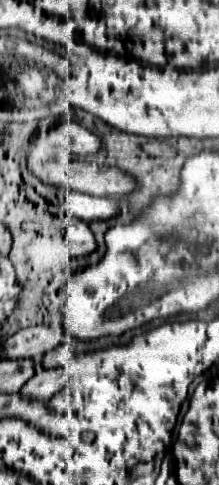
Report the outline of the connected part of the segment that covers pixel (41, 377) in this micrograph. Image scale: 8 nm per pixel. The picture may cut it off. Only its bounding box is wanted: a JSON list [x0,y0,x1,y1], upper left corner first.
[20,368,70,402]

